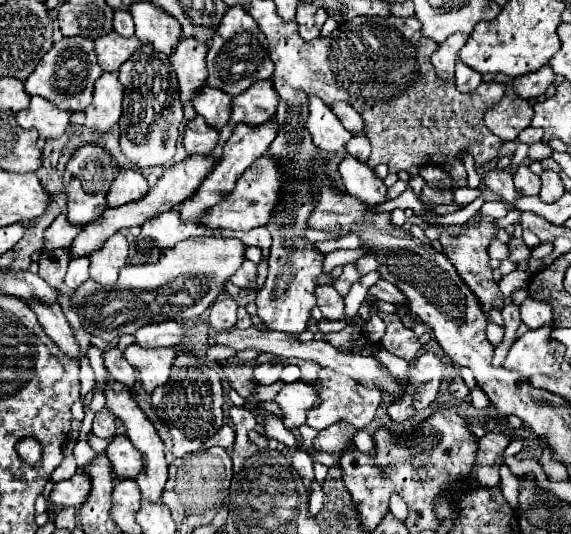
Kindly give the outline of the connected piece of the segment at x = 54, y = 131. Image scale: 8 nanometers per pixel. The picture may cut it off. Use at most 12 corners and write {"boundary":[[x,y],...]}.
{"boundary":[[42,97],[16,113],[22,129],[36,129],[40,139],[66,133],[72,113]]}

